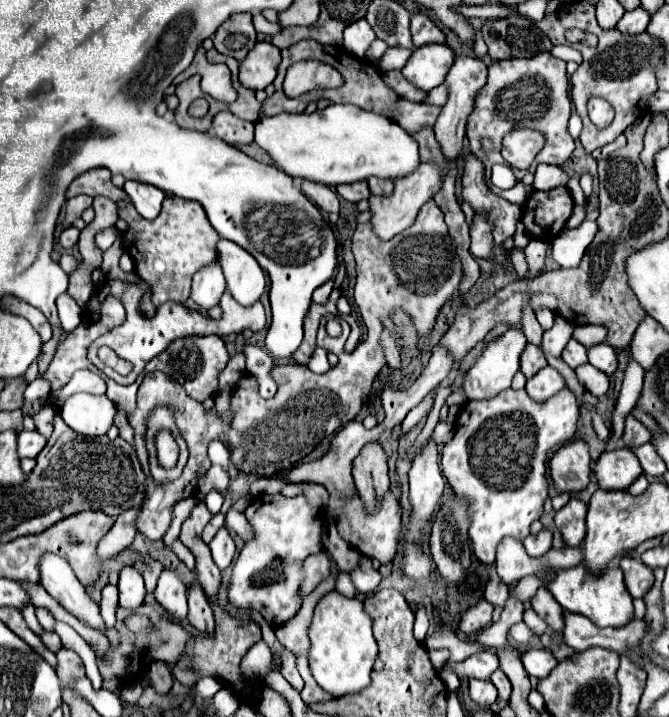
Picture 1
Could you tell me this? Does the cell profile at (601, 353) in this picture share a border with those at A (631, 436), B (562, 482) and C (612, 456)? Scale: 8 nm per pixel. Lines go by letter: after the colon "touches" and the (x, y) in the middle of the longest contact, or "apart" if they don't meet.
A: apart
B: apart
C: apart

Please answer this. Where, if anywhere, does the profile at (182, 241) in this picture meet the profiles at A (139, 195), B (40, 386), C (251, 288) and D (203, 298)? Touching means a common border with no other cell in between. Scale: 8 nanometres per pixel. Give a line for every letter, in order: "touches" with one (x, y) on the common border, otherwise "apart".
A: touches (141, 214)
B: apart
C: touches (216, 249)
D: touches (195, 273)

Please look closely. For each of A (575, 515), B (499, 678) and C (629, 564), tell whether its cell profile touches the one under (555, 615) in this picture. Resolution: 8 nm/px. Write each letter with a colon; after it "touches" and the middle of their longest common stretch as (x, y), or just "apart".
A: apart
B: apart
C: apart

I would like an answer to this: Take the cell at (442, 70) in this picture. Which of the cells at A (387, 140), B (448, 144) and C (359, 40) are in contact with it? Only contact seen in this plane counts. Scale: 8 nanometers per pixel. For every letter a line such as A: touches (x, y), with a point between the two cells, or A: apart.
A: apart
B: touches (450, 68)
C: apart

